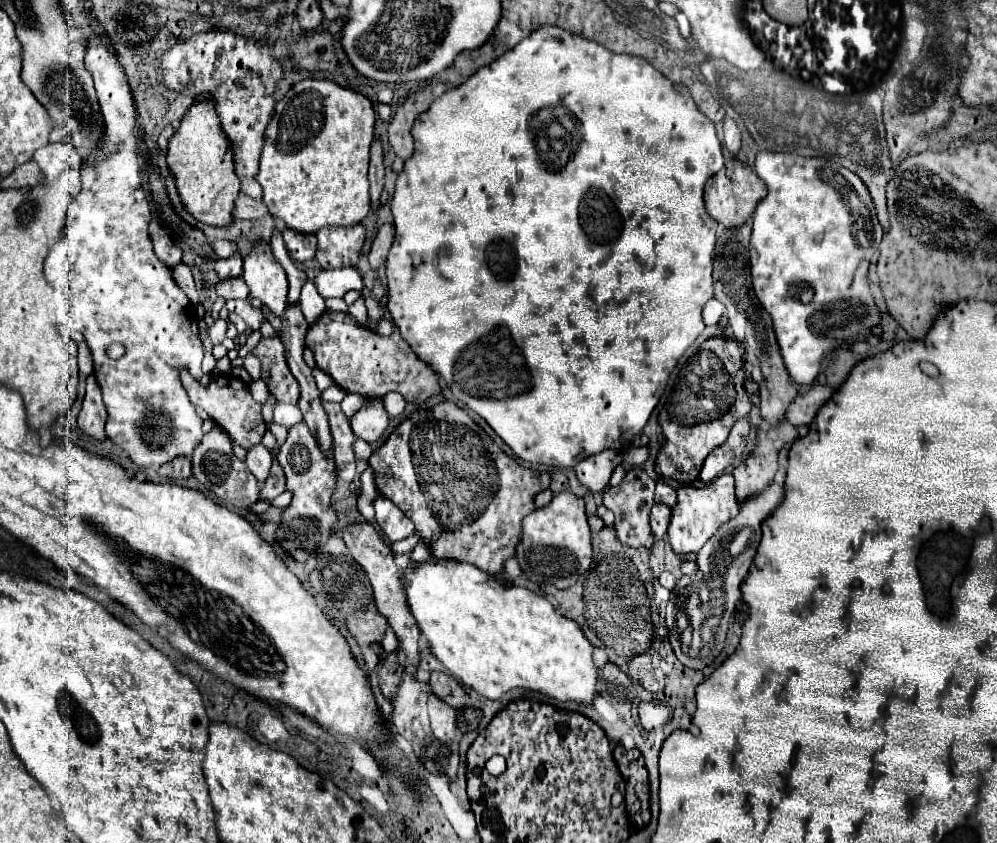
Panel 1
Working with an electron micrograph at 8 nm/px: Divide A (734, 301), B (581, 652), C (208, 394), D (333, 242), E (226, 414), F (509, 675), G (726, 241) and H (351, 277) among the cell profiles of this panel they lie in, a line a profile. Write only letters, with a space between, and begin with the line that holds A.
A G
B F
C E
D
H

